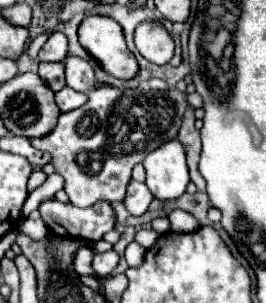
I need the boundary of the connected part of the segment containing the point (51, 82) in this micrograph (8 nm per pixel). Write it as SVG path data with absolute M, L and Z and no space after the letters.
M40 63L38 67L38 75L40 79L56 93L60 91L66 81L64 81L64 65L62 63Z

